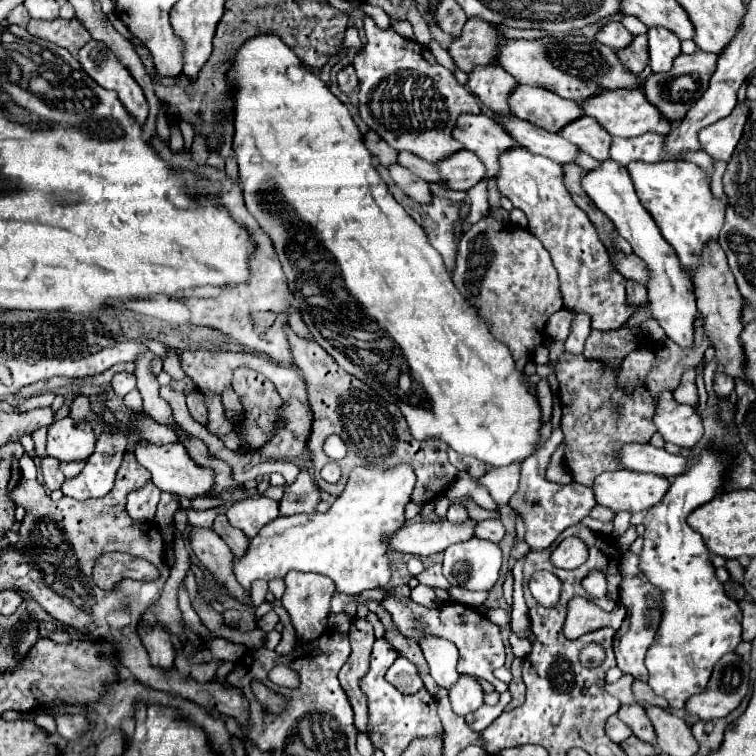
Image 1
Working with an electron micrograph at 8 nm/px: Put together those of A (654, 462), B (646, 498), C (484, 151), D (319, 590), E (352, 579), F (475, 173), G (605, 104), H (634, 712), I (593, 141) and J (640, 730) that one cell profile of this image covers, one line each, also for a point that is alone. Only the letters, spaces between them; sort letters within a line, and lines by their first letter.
A
B
C
D
E
F
G
H J
I

